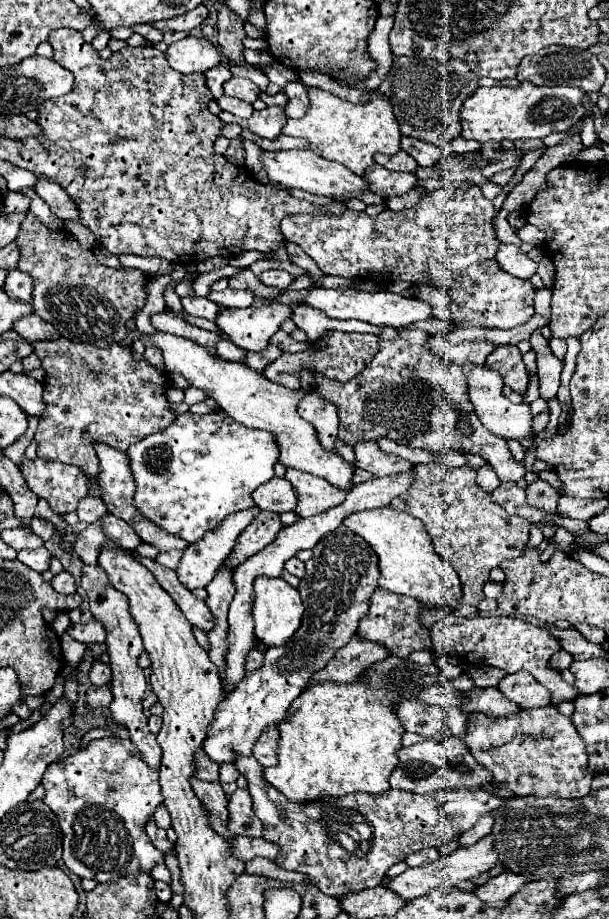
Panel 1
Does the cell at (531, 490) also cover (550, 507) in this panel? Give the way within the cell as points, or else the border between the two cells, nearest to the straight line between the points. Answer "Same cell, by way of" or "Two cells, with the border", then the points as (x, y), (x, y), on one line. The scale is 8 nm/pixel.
Same cell, by way of (539, 501), (549, 505)

